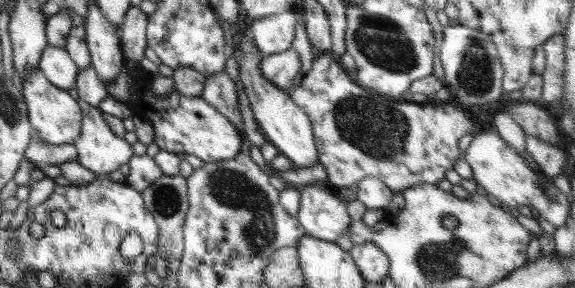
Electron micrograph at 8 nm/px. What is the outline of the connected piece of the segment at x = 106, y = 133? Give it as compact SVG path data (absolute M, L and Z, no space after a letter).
M78 96L77 102L81 109L82 121L80 135L73 141L77 151L76 160L80 162L82 167L97 173L98 176L108 176L109 173L116 171L122 164L131 160L131 157L135 154L133 147L124 138L112 133L99 107L86 103L80 96Z

